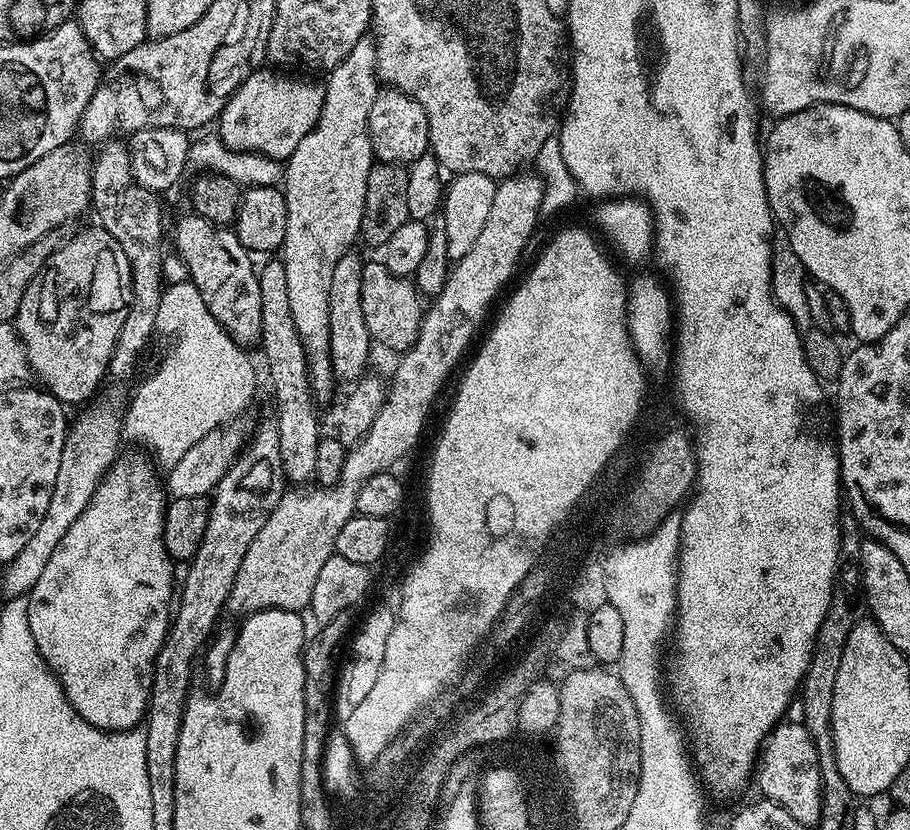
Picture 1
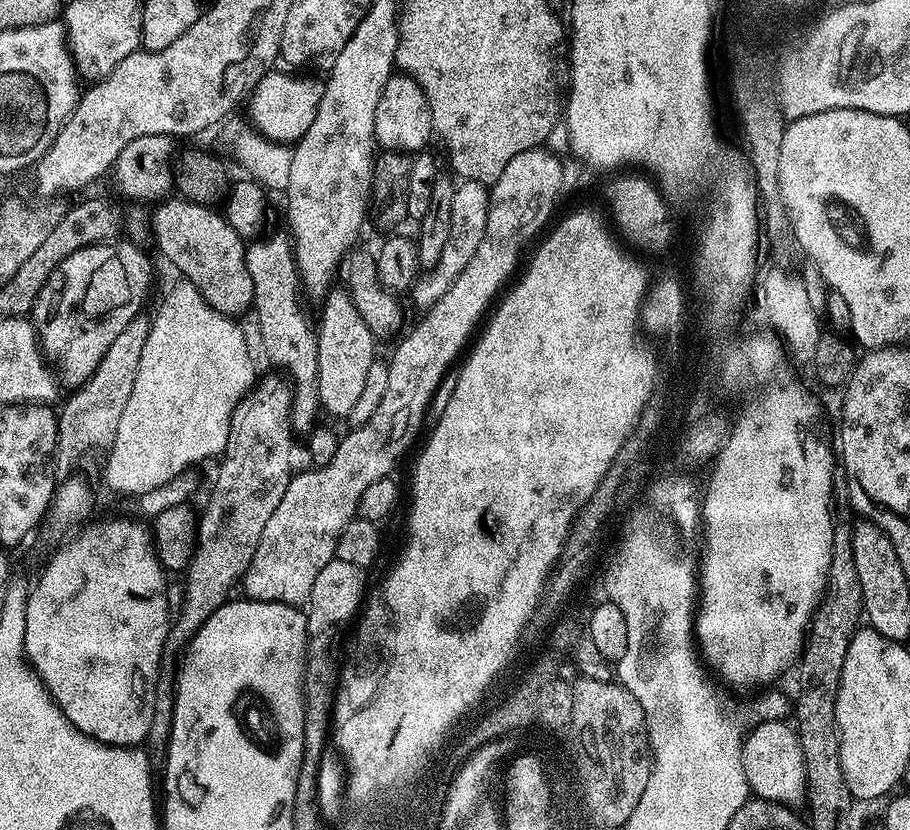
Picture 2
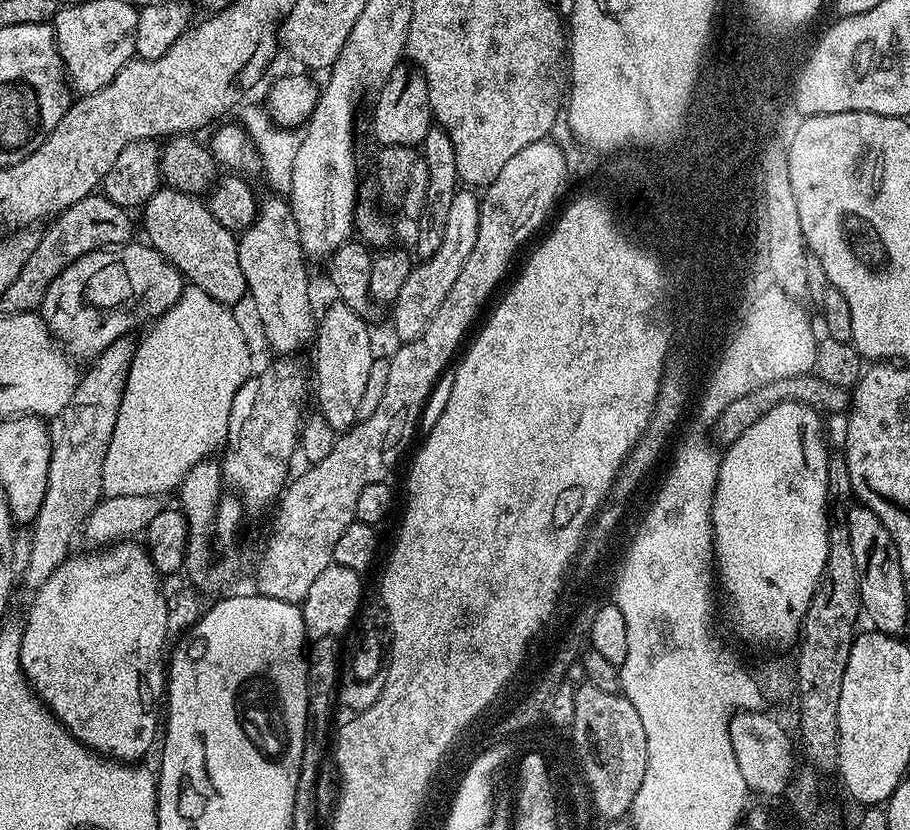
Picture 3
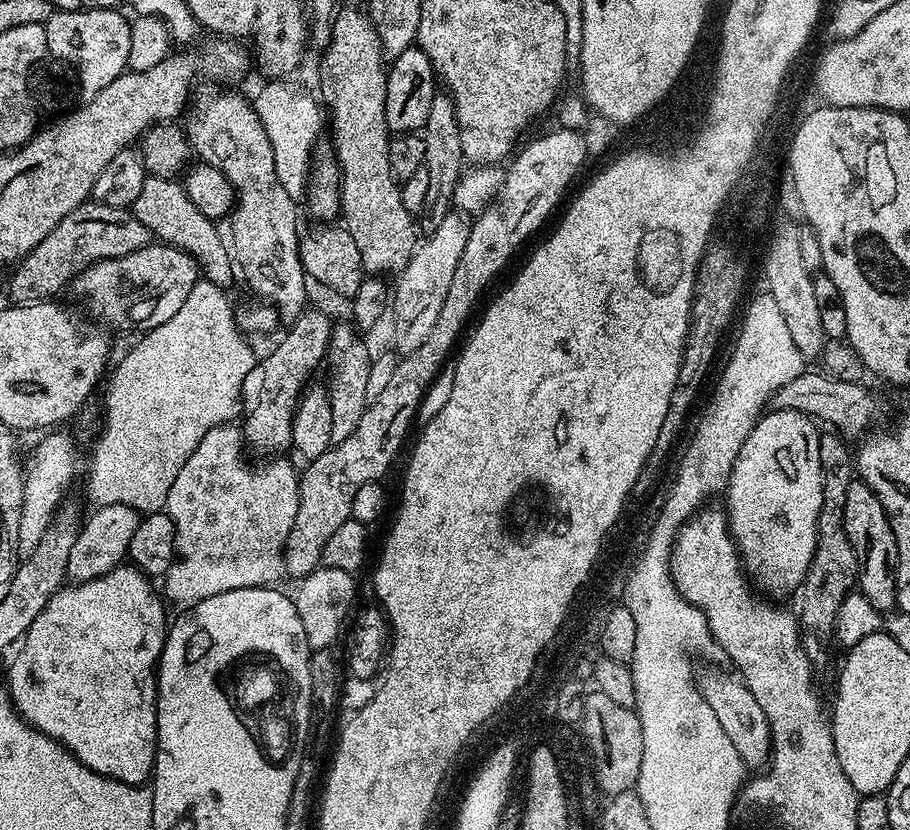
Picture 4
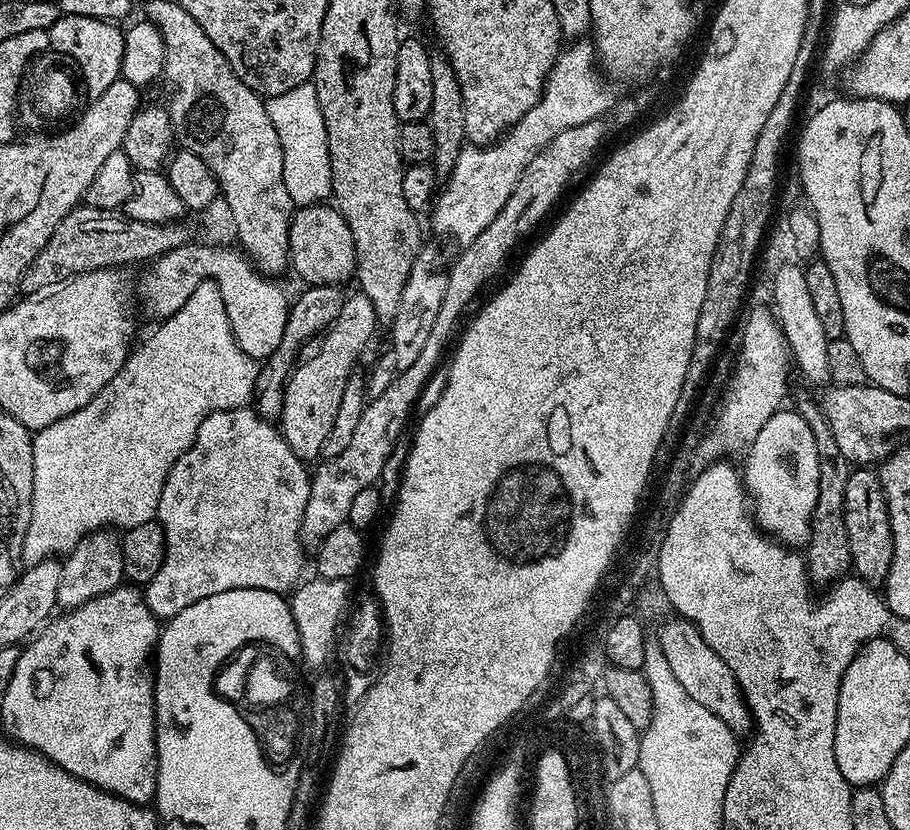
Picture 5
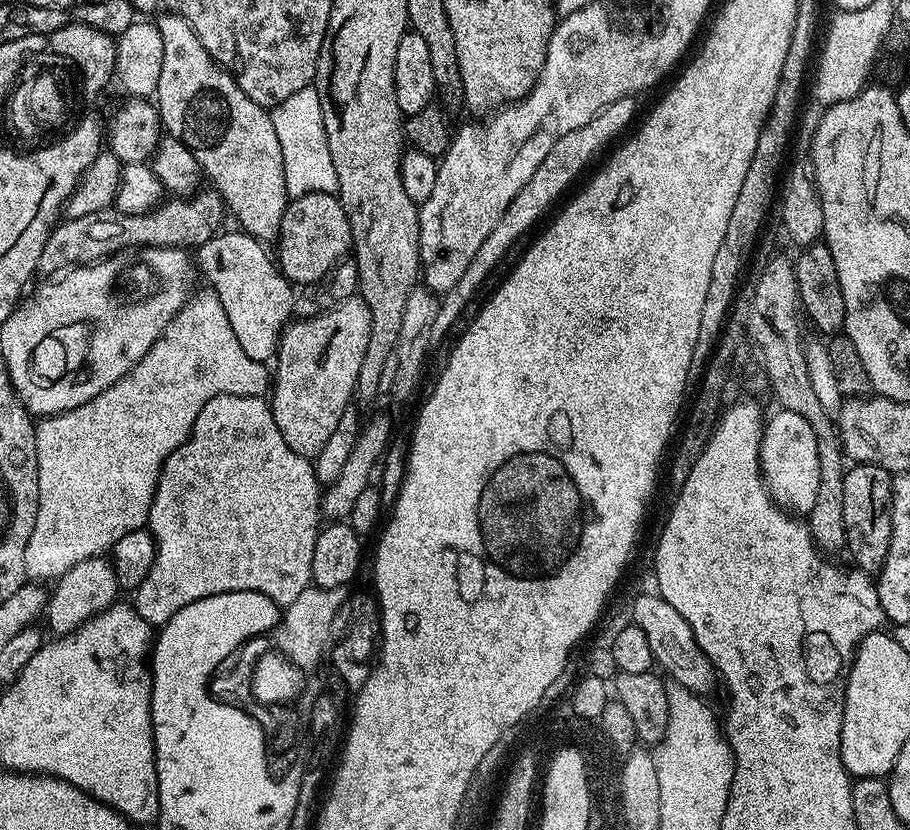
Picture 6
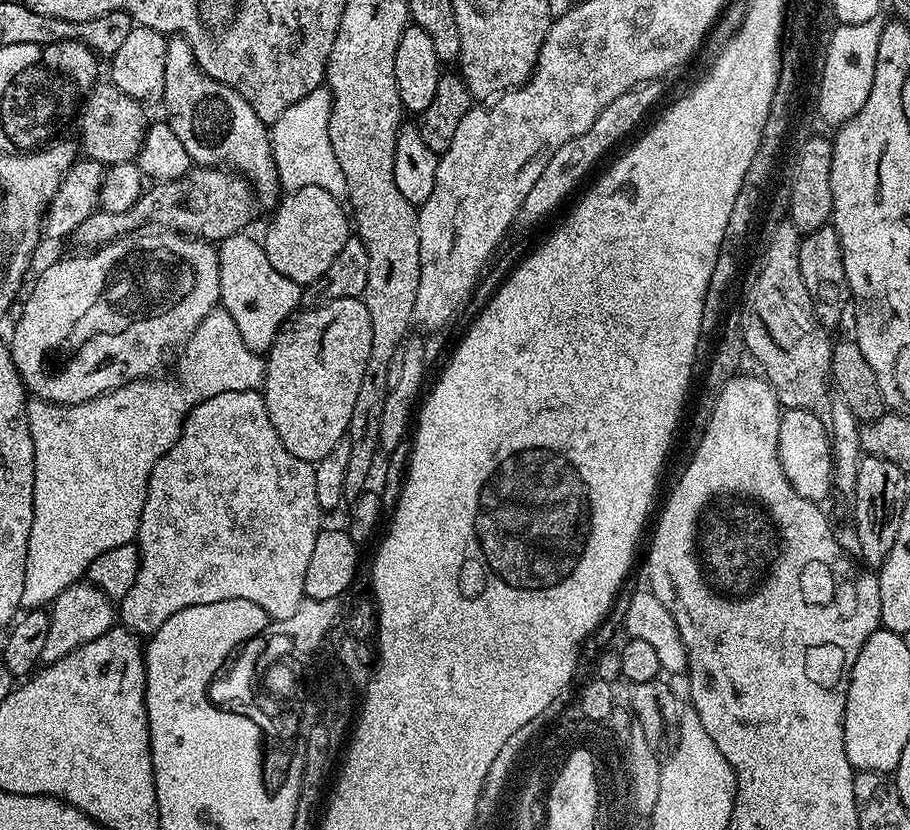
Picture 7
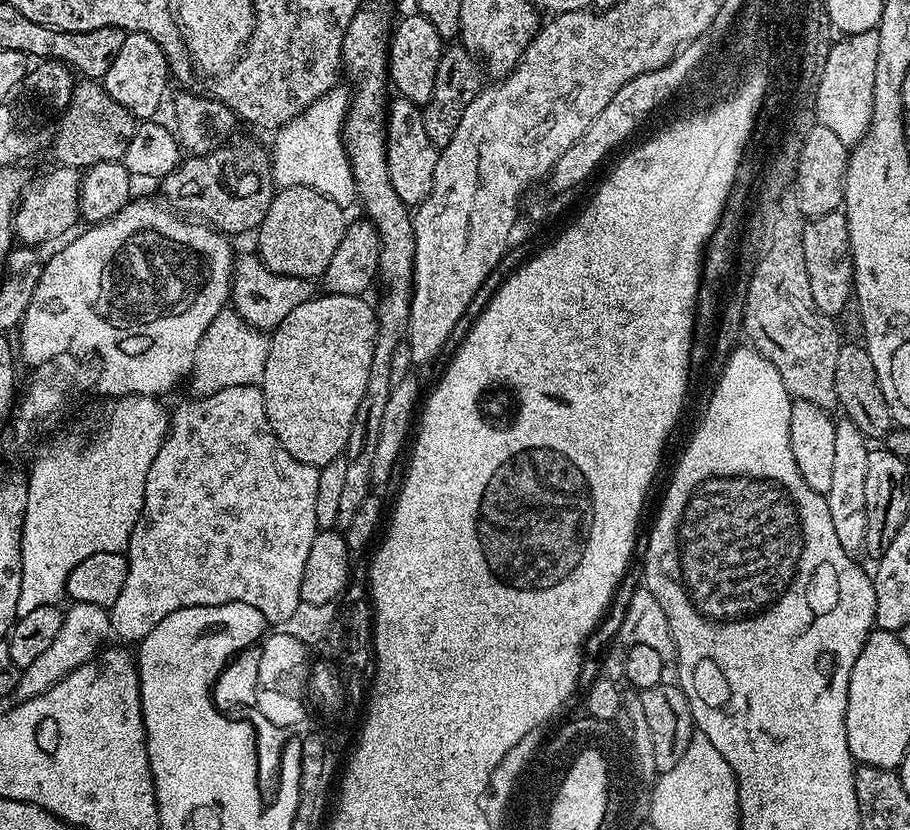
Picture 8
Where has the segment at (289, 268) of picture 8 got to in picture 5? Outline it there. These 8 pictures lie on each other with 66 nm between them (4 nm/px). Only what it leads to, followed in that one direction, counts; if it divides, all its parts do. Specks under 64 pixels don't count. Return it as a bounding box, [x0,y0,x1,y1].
[288,202,356,285]

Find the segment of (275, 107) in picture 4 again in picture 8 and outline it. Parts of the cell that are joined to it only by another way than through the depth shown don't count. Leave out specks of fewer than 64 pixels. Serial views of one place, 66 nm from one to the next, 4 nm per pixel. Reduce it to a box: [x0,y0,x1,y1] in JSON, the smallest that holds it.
[270,84,356,209]

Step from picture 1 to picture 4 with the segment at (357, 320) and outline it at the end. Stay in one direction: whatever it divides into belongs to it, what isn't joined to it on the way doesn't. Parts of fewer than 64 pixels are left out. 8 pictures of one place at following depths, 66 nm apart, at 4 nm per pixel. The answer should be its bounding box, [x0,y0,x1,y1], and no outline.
[326,323,374,444]

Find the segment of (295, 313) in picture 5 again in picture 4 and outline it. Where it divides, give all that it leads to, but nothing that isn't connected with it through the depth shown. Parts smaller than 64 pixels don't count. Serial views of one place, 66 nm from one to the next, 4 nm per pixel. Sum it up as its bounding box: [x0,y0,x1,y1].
[242,307,333,454]

